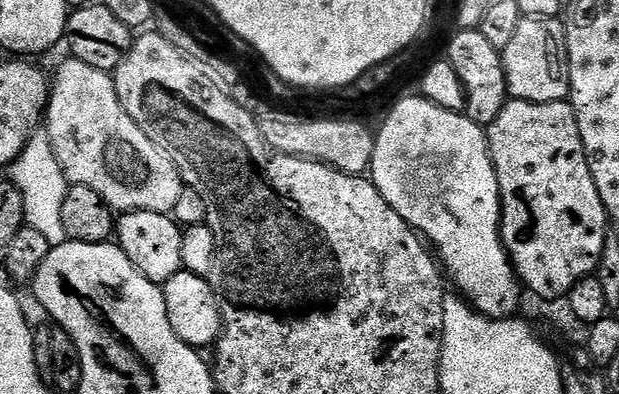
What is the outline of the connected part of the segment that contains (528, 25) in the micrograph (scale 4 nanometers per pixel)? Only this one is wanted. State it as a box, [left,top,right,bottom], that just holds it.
[503,16,569,102]

